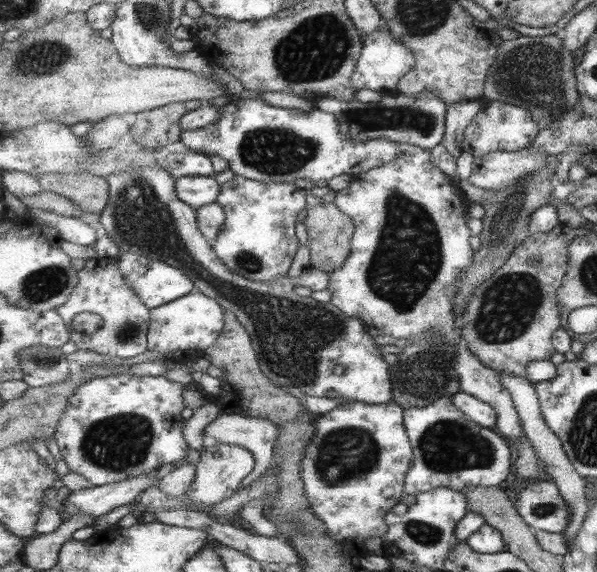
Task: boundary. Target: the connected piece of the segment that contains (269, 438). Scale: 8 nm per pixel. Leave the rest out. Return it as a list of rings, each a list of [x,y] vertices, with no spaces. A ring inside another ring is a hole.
[[[221,415],[205,431],[207,443],[242,446],[255,455],[256,470],[248,474],[244,486],[250,486],[273,466],[280,427],[268,419],[243,415]]]

